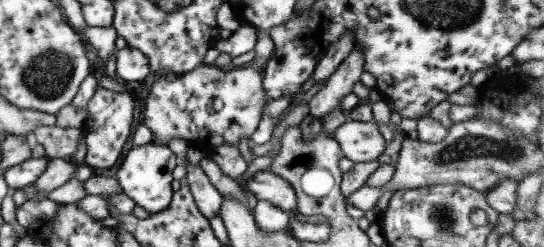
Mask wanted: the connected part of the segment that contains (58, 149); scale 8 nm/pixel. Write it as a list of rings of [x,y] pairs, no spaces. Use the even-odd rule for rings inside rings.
[[[53,124],[37,125],[33,134],[36,143],[44,148],[44,157],[53,159],[72,156],[83,132],[78,128],[59,128]]]

